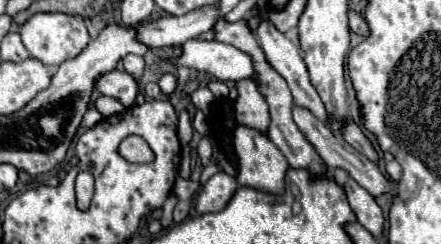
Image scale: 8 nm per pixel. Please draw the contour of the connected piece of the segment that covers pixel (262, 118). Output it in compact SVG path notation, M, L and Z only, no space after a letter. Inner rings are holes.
M241 79L239 83L235 83L235 87L237 87L237 101L235 101L237 123L265 133L269 125L267 101L257 91L255 83L251 83L251 79Z

